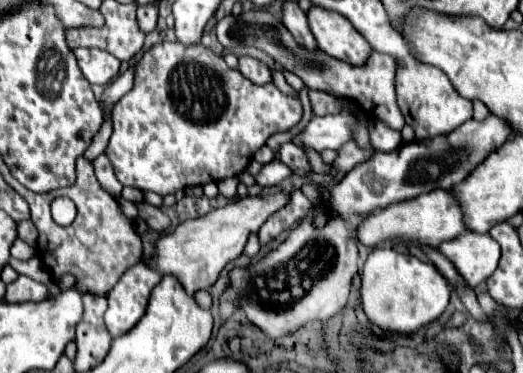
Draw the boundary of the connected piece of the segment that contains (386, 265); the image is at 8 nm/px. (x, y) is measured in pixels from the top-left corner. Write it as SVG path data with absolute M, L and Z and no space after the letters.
M374 248L364 262L360 278L360 308L374 326L392 334L410 336L434 322L448 306L450 286L434 266L416 256L404 256L390 248Z

